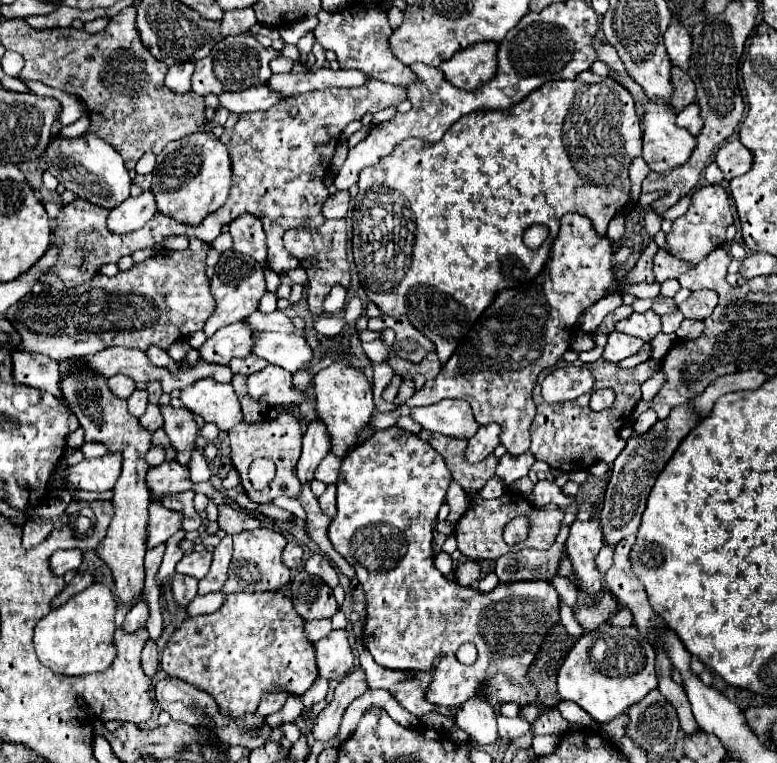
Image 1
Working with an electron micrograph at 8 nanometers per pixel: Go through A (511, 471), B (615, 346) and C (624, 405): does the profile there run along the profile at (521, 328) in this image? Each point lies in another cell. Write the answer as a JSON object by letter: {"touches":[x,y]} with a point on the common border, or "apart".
{"A":{"touches":[518,455]},"B":"apart","C":{"touches":[533,418]}}

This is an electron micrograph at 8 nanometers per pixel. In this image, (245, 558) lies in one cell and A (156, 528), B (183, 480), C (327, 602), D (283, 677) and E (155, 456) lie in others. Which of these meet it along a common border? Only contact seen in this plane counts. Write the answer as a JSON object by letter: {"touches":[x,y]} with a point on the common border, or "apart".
{"A":"apart","B":"apart","C":{"touches":[290,579]},"D":{"touches":[255,592]},"E":"apart"}

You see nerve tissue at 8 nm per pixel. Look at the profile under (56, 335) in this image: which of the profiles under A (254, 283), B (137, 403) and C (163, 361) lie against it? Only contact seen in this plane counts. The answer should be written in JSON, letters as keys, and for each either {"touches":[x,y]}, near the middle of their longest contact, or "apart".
{"A":{"touches":[215,303]},"B":"apart","C":{"touches":[156,346]}}

